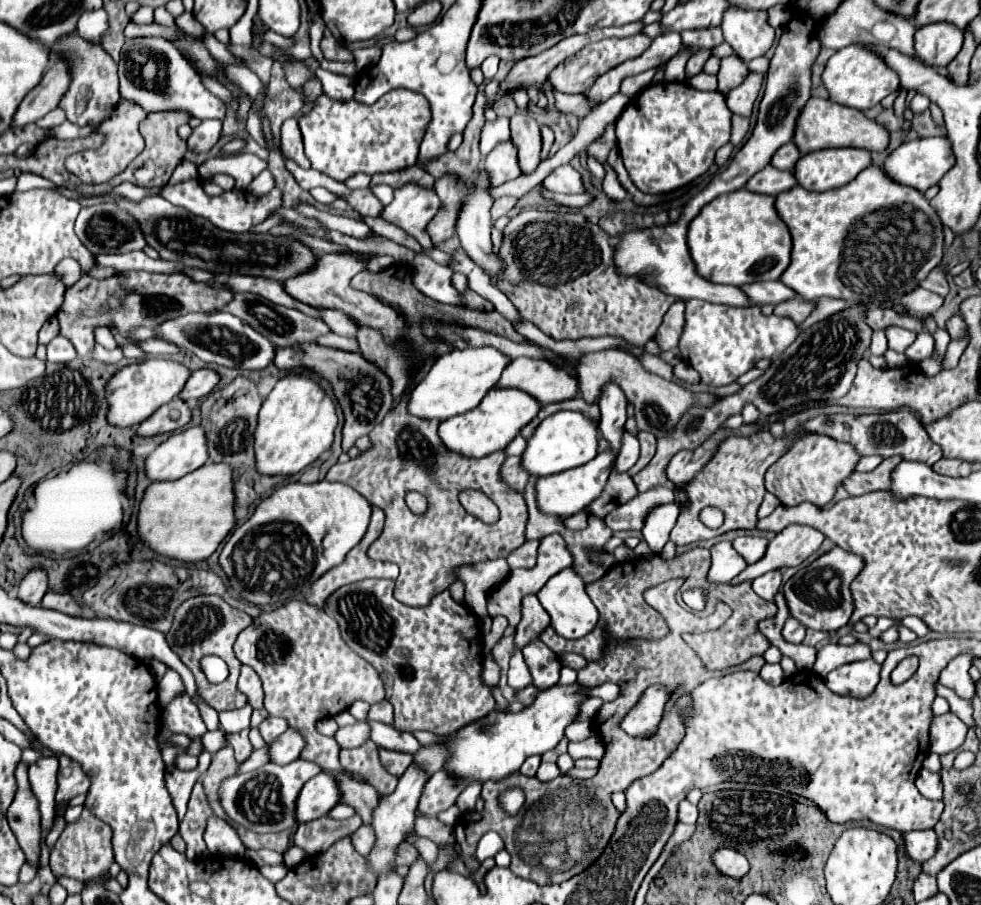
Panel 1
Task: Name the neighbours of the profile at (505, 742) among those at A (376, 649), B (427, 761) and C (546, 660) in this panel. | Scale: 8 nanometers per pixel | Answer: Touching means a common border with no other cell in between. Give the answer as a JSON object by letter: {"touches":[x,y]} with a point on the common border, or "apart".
{"A":{"touches":[469,723]},"B":{"touches":[449,754]},"C":{"touches":[547,687]}}

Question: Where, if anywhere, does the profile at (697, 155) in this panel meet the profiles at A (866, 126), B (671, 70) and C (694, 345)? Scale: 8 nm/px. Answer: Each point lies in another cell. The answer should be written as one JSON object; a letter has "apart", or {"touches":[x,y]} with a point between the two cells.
{"A":"apart","B":{"touches":[674,81]},"C":"apart"}

